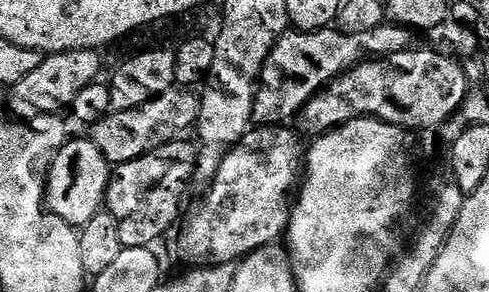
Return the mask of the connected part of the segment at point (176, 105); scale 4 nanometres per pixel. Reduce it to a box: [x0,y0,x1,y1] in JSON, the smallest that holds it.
[91,87,201,166]

